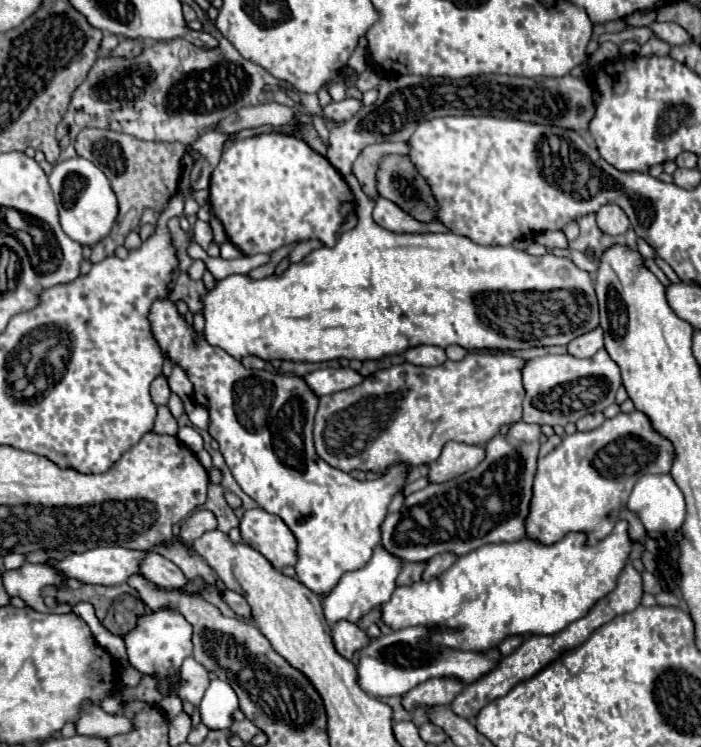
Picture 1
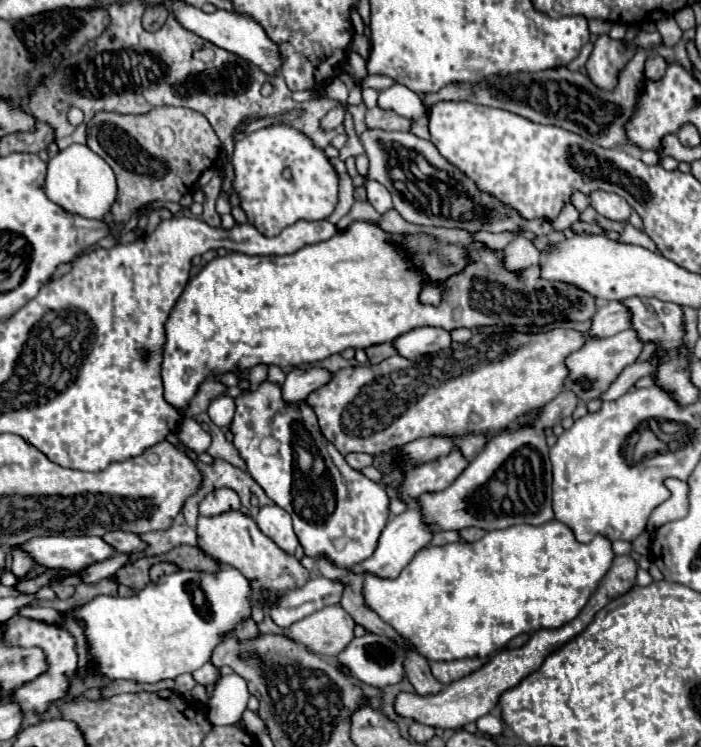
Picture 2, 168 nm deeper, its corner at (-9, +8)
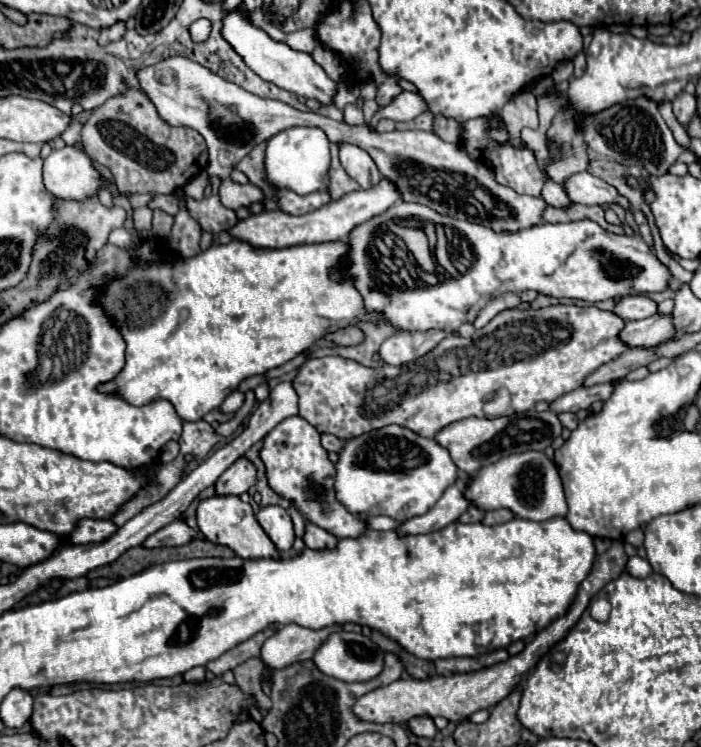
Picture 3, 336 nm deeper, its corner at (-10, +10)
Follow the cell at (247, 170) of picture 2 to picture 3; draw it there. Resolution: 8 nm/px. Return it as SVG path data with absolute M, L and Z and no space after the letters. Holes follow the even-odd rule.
M280 190L278 192L280 210L286 212L286 214L308 214L308 212L324 206L326 202L330 202L328 192L326 194L314 192L314 194L308 194L308 196L298 196L290 190Z

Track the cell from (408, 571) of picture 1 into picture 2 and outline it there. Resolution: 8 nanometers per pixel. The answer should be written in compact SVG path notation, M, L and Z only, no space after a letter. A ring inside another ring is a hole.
M435 532L429 546L445 546L445 544L451 544L451 542L457 542L457 532Z

